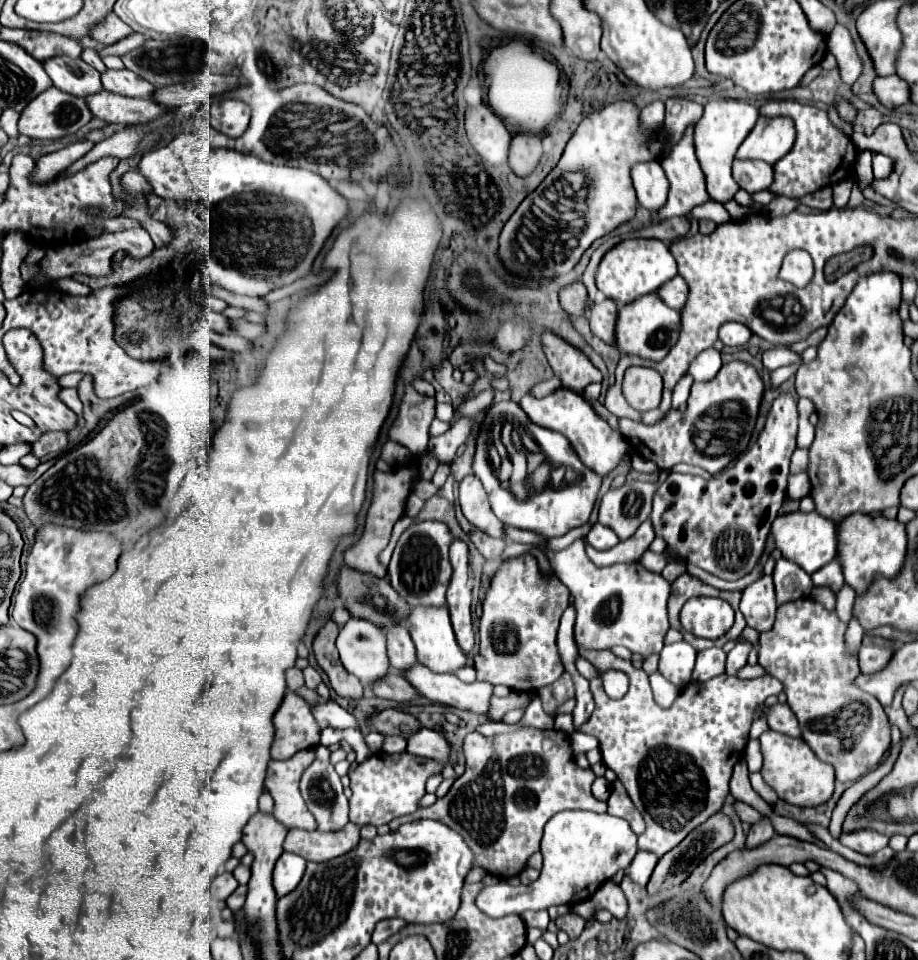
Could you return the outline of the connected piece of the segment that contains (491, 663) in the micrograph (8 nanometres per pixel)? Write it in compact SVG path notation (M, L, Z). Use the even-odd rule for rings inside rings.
M532 555L508 559L500 565L492 577L492 585L486 593L480 617L480 651L474 657L474 667L478 681L490 681L492 685L506 685L514 691L538 691L546 685L552 685L562 673L560 655L556 649L556 631L564 609L570 605L570 591L556 575L544 575L538 567L538 561Z

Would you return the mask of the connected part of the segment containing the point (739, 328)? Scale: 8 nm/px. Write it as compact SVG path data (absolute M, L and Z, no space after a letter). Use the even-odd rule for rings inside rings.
M724 323L724 327L720 327L720 341L728 347L742 347L750 341L750 337L752 331L748 331L742 323Z

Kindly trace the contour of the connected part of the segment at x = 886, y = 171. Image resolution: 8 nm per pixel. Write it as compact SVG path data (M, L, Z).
M874 155L872 159L872 167L874 167L874 177L876 179L886 179L892 171L894 171L894 161L888 159L886 155Z

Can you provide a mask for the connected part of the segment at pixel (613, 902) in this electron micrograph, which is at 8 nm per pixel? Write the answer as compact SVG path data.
M604 883L592 897L574 905L574 911L584 917L586 921L592 921L594 913L599 909L606 909L616 919L624 919L628 913L628 903L624 893L614 883Z

